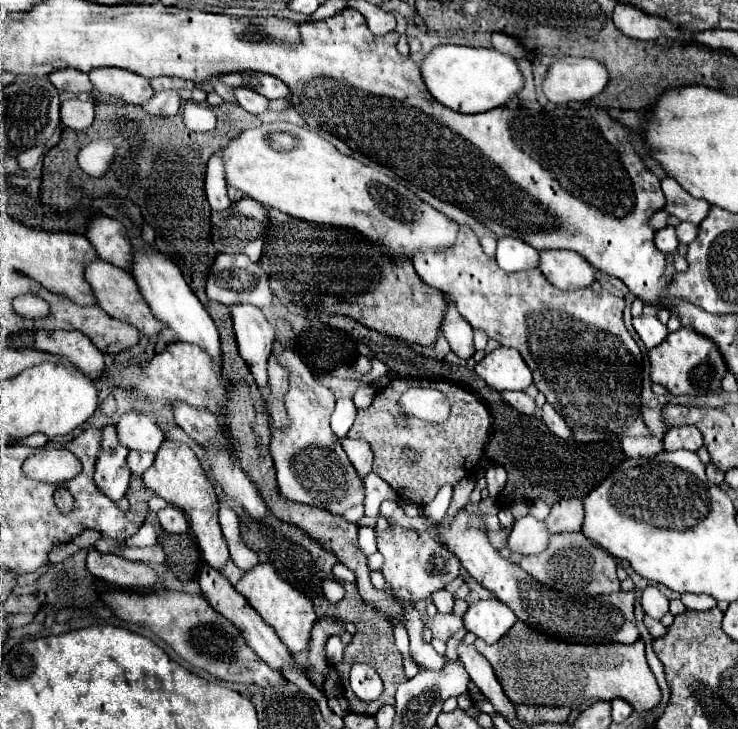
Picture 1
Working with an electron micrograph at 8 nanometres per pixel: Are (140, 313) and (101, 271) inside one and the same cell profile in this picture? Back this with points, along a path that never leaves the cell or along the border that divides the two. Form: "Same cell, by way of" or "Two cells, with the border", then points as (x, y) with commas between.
Same cell, by way of (117, 296)

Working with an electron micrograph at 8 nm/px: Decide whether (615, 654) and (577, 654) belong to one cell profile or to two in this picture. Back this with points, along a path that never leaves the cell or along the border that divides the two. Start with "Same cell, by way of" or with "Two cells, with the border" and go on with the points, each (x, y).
Same cell, by way of (595, 660)

